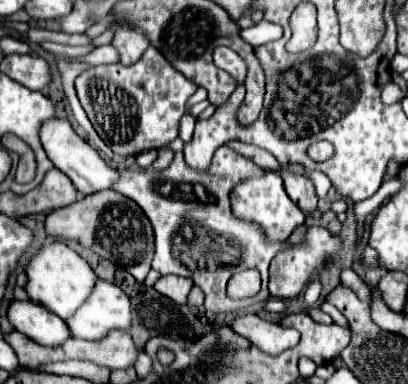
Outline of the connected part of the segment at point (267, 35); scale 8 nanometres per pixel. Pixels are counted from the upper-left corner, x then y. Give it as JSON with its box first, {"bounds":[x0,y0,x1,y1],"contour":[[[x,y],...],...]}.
{"bounds":[242,19,283,47],"contour":[[[262,19],[260,23],[256,23],[254,27],[250,29],[242,29],[242,39],[246,39],[252,47],[258,47],[258,45],[266,45],[270,41],[278,41],[283,35],[282,27]]]}

